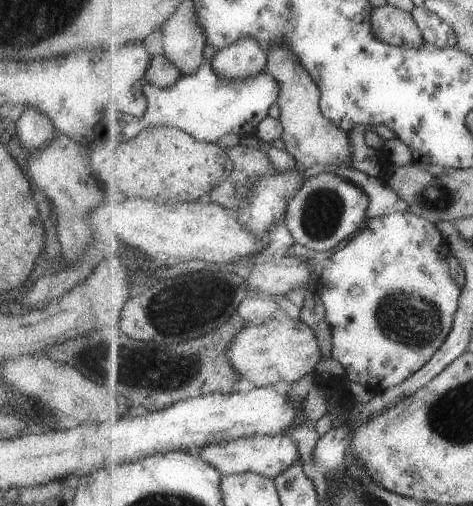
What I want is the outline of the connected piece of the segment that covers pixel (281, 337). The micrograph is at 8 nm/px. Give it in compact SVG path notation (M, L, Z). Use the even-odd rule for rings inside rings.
M285 313L263 324L247 324L234 339L228 357L240 375L262 388L282 381L292 384L316 373L318 363L326 354L315 329L302 318L296 319Z

